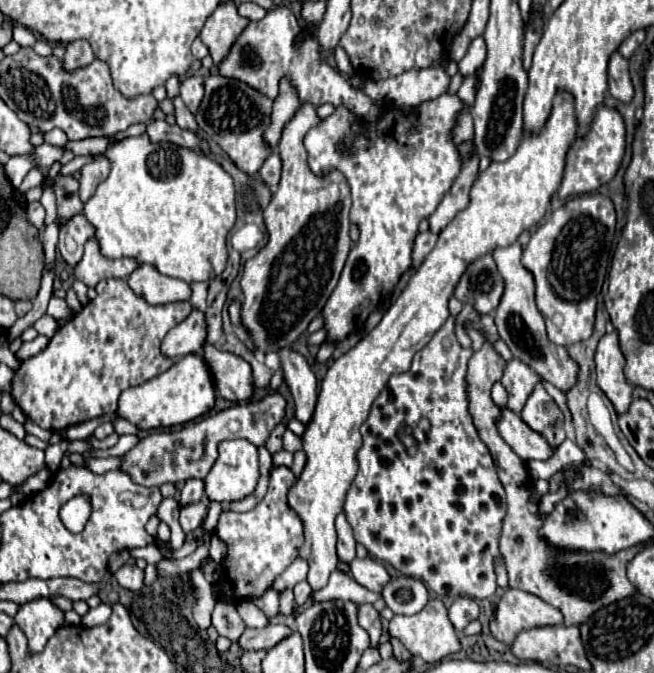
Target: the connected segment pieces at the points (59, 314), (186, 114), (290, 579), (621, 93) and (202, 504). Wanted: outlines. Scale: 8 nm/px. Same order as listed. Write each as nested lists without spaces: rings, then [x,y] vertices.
[[[54,295],[54,297],[50,299],[50,305],[48,305],[48,315],[54,317],[54,319],[70,317],[70,311],[68,311],[68,307],[66,307],[66,301]]]
[[[180,95],[172,99],[174,103],[174,115],[176,115],[176,123],[182,127],[182,129],[190,129],[190,131],[198,131],[198,125],[196,125],[196,119],[194,115],[188,111],[188,107],[182,103]]]
[[[296,559],[280,577],[274,579],[274,583],[272,583],[270,589],[274,589],[274,591],[282,591],[282,589],[287,588],[293,589],[297,583],[306,579],[306,571],[308,571],[306,561]]]
[[[612,53],[608,63],[608,93],[624,103],[630,103],[634,95],[628,75],[628,59],[624,59],[620,53]]]
[[[202,499],[198,503],[190,503],[190,507],[182,507],[180,509],[180,525],[184,529],[184,533],[192,533],[194,529],[198,529],[204,521],[208,513],[208,503]]]

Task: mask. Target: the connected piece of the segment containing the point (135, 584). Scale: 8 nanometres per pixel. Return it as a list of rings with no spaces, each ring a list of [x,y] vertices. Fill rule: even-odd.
[[[128,563],[128,565],[122,565],[118,571],[116,571],[116,579],[122,587],[126,589],[132,589],[132,591],[138,591],[142,587],[142,581],[144,581],[144,571],[138,569],[136,565]]]

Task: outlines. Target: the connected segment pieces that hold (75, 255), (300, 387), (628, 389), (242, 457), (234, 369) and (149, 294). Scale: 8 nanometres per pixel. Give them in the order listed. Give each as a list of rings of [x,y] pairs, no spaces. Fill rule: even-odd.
[[[76,215],[68,223],[60,225],[58,249],[68,265],[72,267],[78,265],[78,259],[82,259],[86,239],[94,237],[94,233],[96,233],[94,225],[84,215]]]
[[[286,347],[280,349],[278,355],[280,355],[280,367],[284,371],[284,381],[288,383],[296,403],[296,417],[306,425],[316,405],[316,377],[308,361],[298,351]]]
[[[610,331],[600,339],[594,361],[596,361],[598,387],[612,401],[616,413],[628,411],[628,407],[632,403],[632,385],[626,381],[626,377],[622,373],[624,355],[620,351],[616,331]]]
[[[232,439],[232,441],[222,441],[218,445],[220,457],[216,459],[214,467],[210,469],[210,473],[206,475],[206,497],[210,501],[218,501],[218,503],[234,503],[240,501],[248,495],[254,493],[256,489],[256,481],[260,477],[259,457],[256,447],[248,441],[248,439]]]
[[[204,345],[202,355],[212,369],[214,385],[220,397],[236,403],[250,401],[254,397],[256,387],[252,369],[242,357],[228,351],[218,351],[212,345]]]
[[[140,265],[130,277],[128,285],[140,297],[144,297],[150,305],[174,303],[174,301],[188,301],[190,299],[190,285],[182,279],[166,277],[156,267]]]

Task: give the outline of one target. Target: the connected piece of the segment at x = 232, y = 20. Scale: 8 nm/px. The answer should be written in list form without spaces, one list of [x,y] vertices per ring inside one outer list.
[[[232,1],[216,7],[216,11],[208,17],[200,33],[200,39],[210,49],[214,65],[226,59],[226,55],[230,53],[230,47],[234,45],[234,39],[238,39],[238,35],[248,27],[248,23],[250,21],[246,17],[238,15],[236,5]]]

